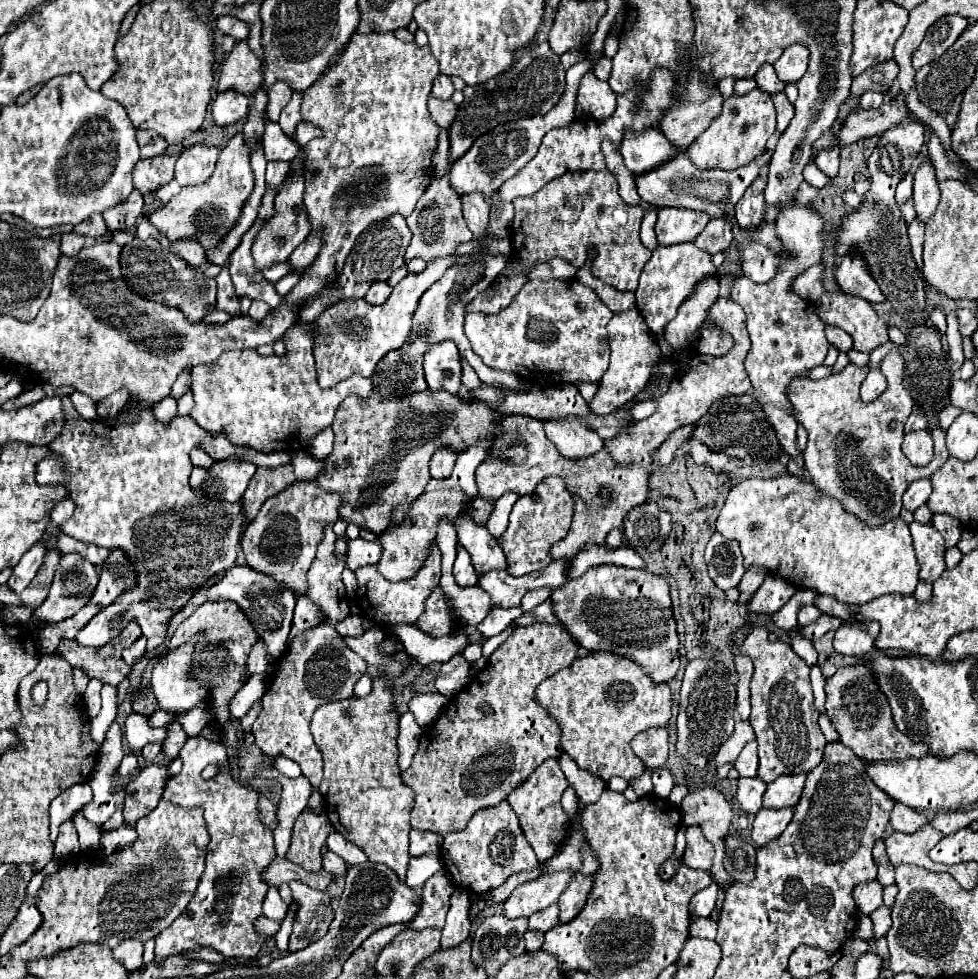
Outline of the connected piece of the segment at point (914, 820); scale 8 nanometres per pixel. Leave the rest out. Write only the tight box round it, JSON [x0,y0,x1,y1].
[890,803,928,833]

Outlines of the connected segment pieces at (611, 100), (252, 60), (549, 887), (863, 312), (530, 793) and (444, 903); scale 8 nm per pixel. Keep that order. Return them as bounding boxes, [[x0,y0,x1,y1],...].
[[576,71,616,119],[218,41,262,97],[502,873,572,919],[814,291,888,353],[508,759,570,863],[406,869,456,929]]

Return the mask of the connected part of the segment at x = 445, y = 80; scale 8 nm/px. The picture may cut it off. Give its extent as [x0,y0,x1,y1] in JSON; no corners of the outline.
[432,75,454,99]

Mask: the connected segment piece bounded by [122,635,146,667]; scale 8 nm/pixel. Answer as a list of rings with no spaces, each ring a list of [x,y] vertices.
[[[142,635],[140,639],[136,639],[130,647],[126,647],[126,649],[122,651],[122,659],[132,667],[132,665],[144,655],[144,651],[146,651],[146,637]]]

